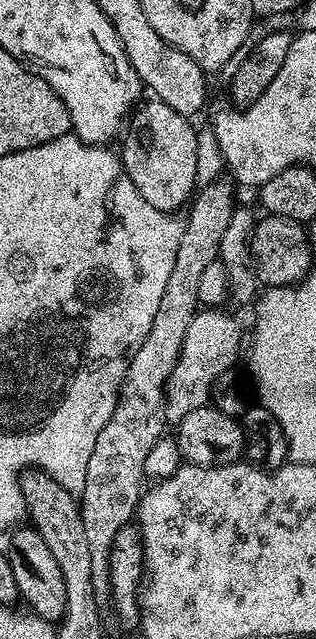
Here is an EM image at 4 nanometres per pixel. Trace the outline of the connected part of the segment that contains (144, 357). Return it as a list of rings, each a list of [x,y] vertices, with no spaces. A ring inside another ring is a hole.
[[[218,178],[212,184],[204,185],[188,207],[189,218],[185,218],[183,222],[183,238],[179,238],[175,267],[171,270],[171,278],[167,278],[167,286],[163,286],[159,310],[151,321],[151,330],[147,333],[147,338],[143,338],[143,346],[135,350],[135,358],[131,358],[131,366],[127,366],[127,374],[123,378],[115,402],[115,414],[111,414],[107,426],[99,430],[99,438],[95,438],[95,450],[91,450],[91,458],[87,461],[87,482],[83,482],[79,503],[83,530],[87,533],[87,546],[91,546],[93,586],[98,590],[109,588],[109,555],[113,549],[115,534],[119,534],[119,530],[123,530],[123,526],[130,524],[136,517],[137,504],[141,501],[143,485],[147,480],[143,462],[146,461],[151,446],[155,446],[155,442],[159,442],[162,436],[166,435],[165,387],[171,378],[171,370],[175,370],[175,362],[179,362],[183,338],[187,338],[187,326],[191,326],[191,318],[199,311],[199,281],[203,278],[207,266],[211,266],[211,262],[218,260],[221,255],[223,234],[231,222],[231,214],[235,207],[233,188],[235,189],[235,184],[232,179]]]

